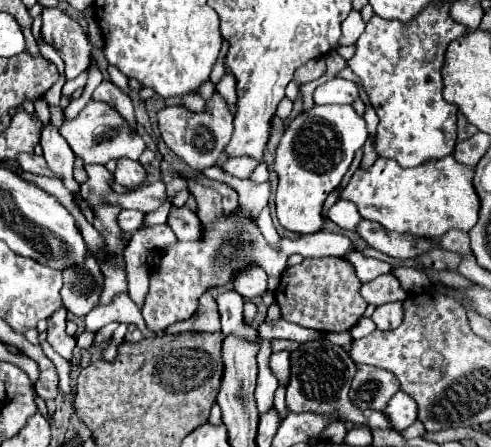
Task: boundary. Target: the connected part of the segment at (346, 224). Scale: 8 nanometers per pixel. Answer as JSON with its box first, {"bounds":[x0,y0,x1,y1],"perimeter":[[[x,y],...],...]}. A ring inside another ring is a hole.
{"bounds":[328,200,362,230],"perimeter":[[[338,200],[328,210],[328,218],[344,230],[354,230],[356,224],[362,220],[362,216],[358,212],[358,206],[354,206],[354,202],[350,202],[350,200]]]}

